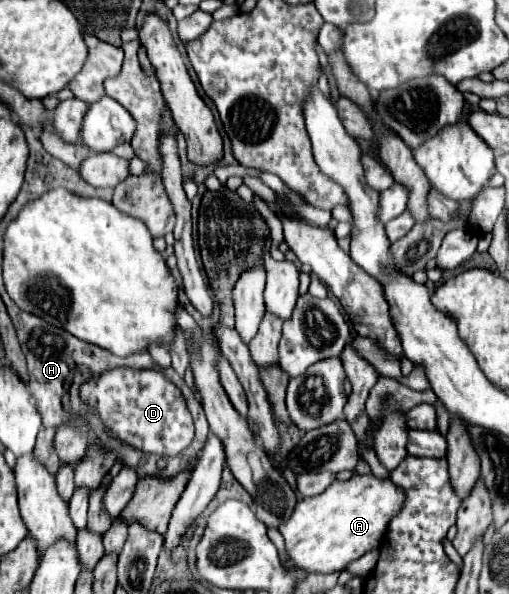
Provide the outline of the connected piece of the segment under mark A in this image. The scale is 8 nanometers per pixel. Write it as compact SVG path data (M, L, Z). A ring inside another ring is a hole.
M353 474L349 480L335 480L323 494L303 498L297 506L293 516L281 524L279 532L285 534L285 544L287 544L287 554L291 558L291 564L297 568L303 568L307 574L311 572L335 572L335 570L345 570L345 566L351 560L361 558L365 552L379 548L381 538L387 532L387 526L395 514L403 508L405 502L405 490L395 486L391 478L377 478L375 474Z

